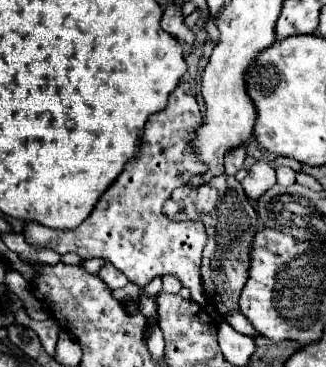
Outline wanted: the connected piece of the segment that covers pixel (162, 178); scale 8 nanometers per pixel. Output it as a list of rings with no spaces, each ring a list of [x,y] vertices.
[[[179,83],[169,95],[167,107],[147,119],[137,159],[125,167],[109,191],[99,199],[93,213],[77,229],[61,231],[31,221],[23,229],[27,243],[33,247],[49,247],[57,253],[77,253],[81,259],[101,257],[113,263],[139,287],[145,287],[155,277],[175,275],[183,287],[189,287],[195,293],[195,303],[205,307],[207,297],[199,277],[201,251],[207,241],[205,227],[197,221],[173,221],[163,213],[163,205],[173,189],[187,185],[195,175],[207,171],[201,161],[197,163],[193,153],[187,151],[189,131],[201,121],[199,105],[189,89],[189,83]]]

